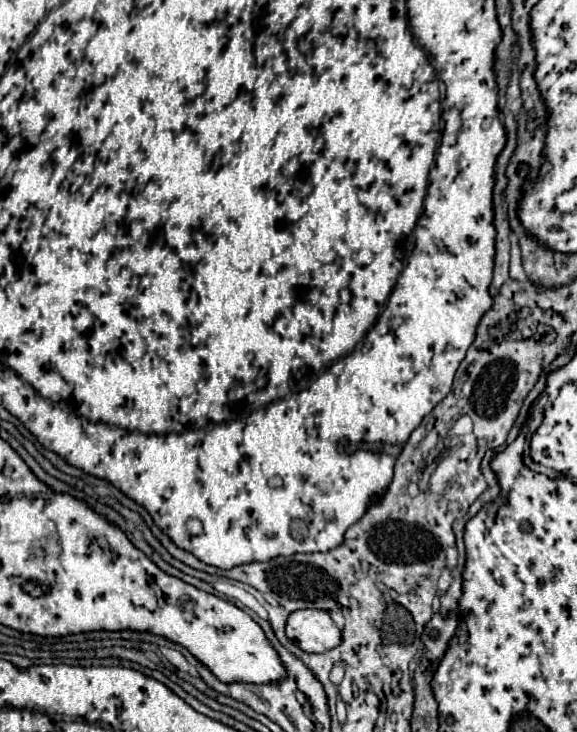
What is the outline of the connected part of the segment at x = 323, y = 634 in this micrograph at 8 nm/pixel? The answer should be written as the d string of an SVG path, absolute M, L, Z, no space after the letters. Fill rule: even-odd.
M301 609L289 615L287 637L307 653L325 653L341 643L341 629L327 611Z

